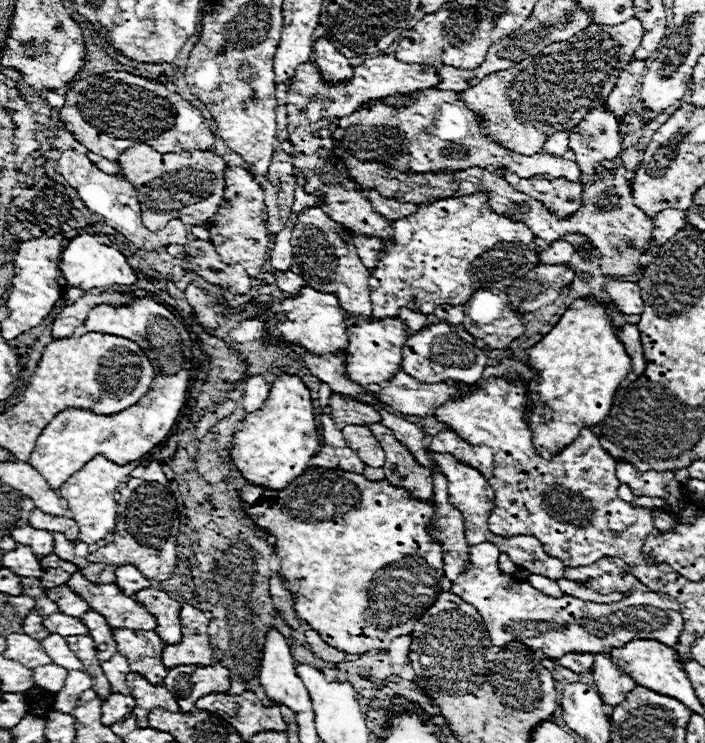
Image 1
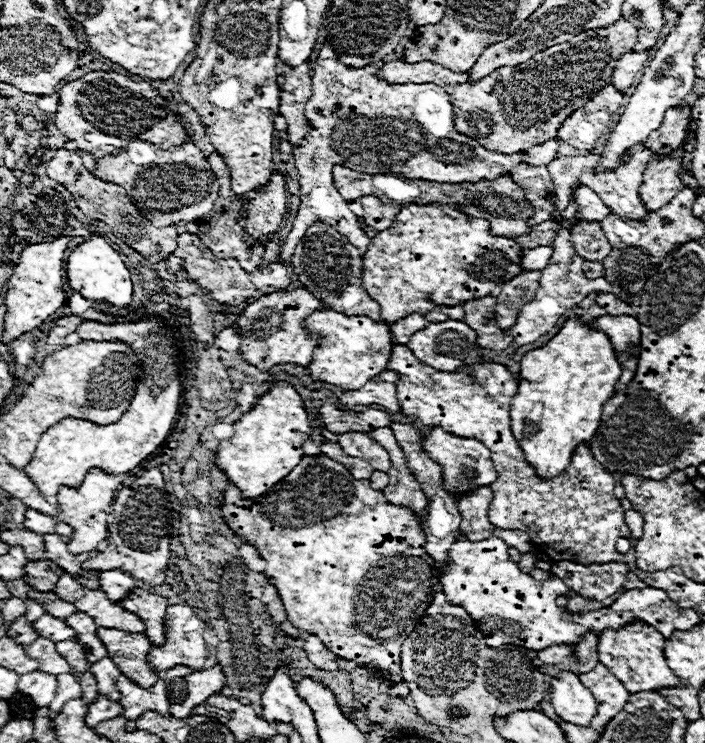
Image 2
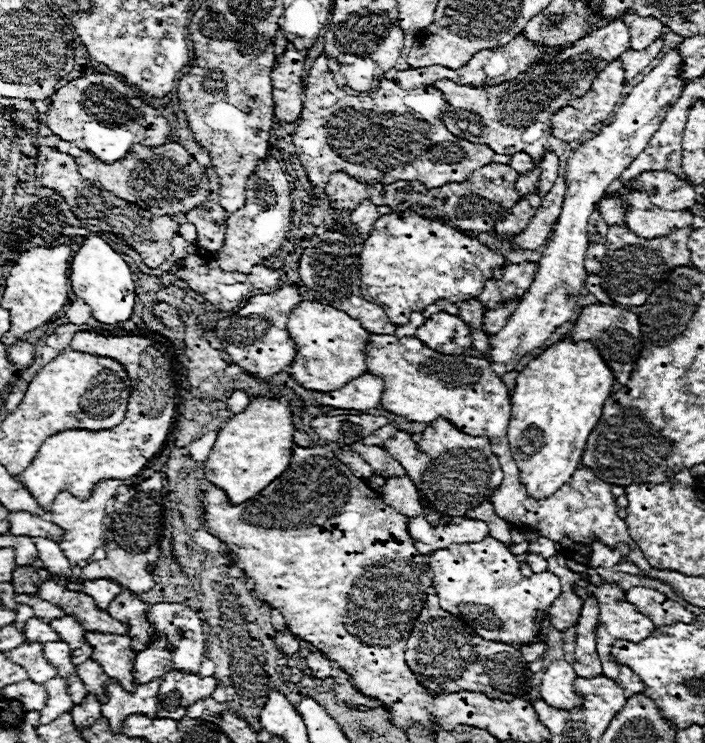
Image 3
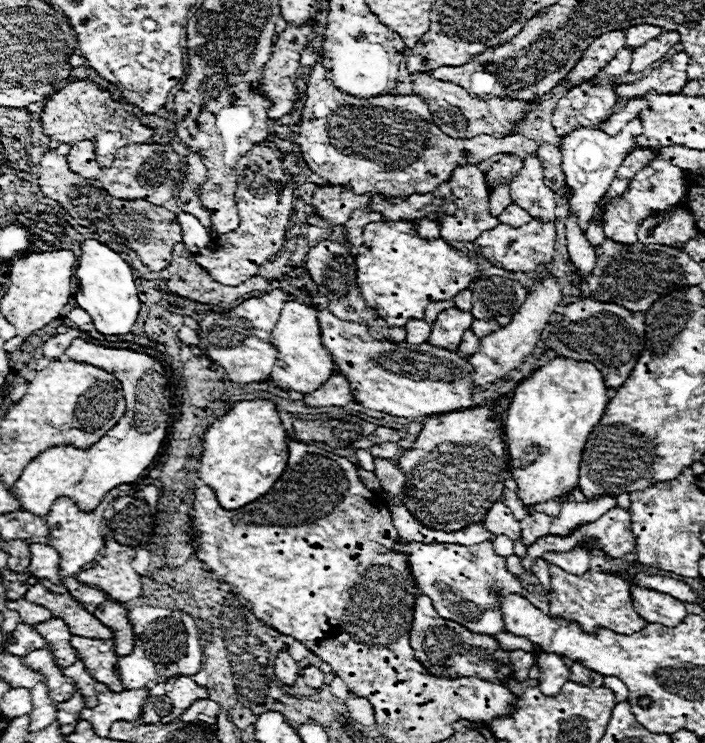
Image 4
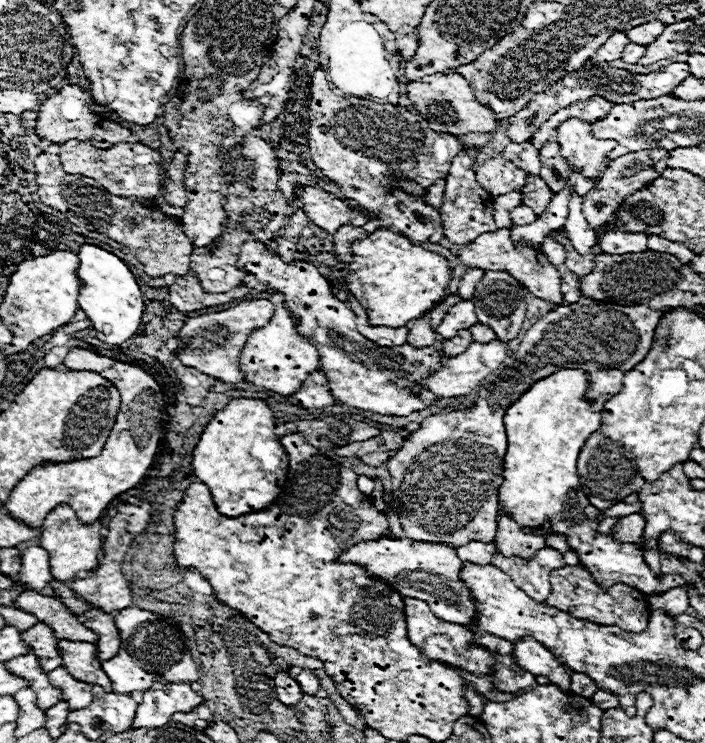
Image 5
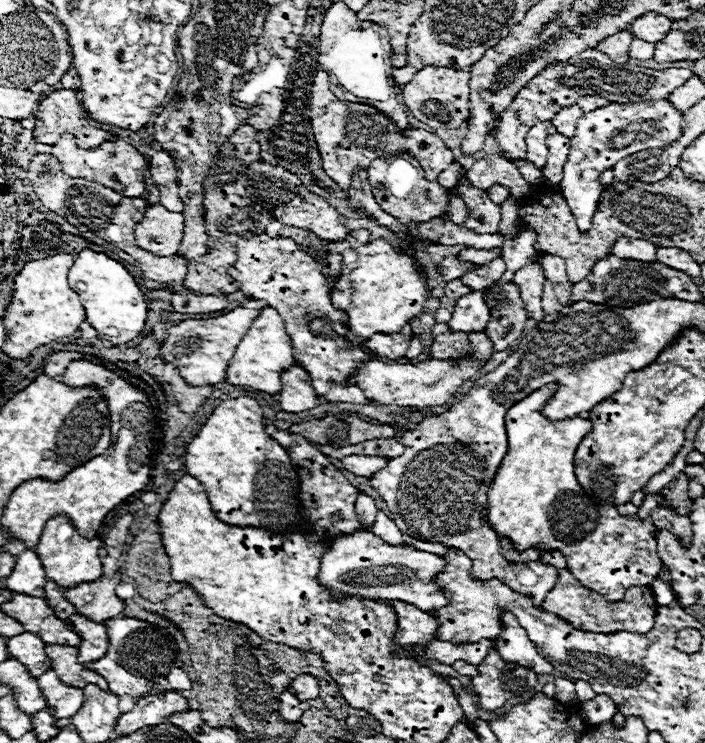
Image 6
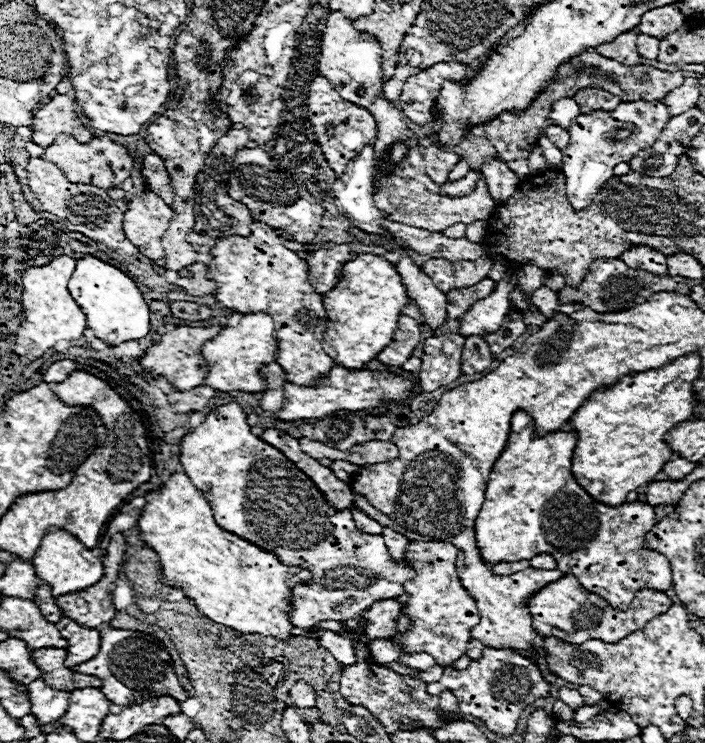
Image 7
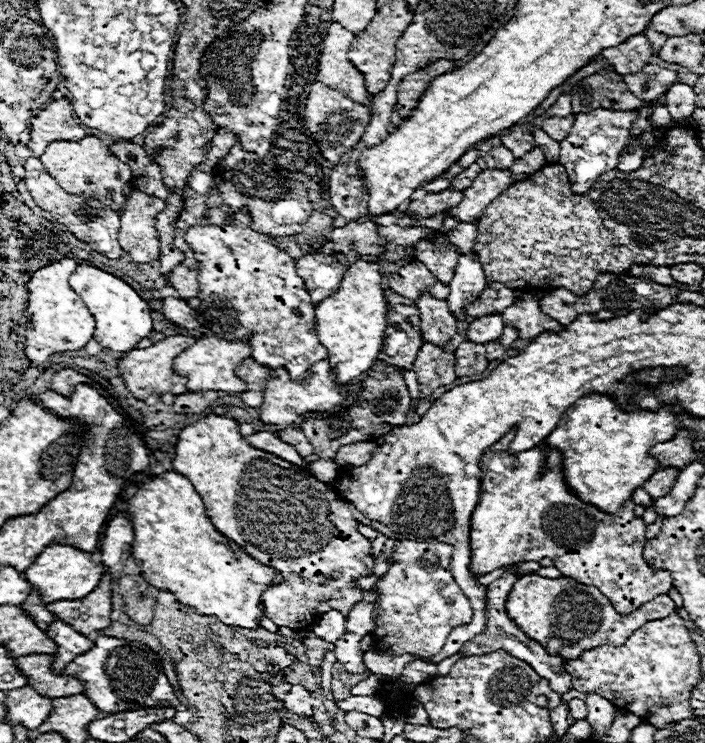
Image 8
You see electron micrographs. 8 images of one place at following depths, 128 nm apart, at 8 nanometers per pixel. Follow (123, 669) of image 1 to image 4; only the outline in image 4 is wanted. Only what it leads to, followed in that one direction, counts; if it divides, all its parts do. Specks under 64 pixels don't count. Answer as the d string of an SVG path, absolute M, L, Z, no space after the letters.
M76 662L76 664L72 664L72 666L62 668L62 674L74 680L76 692L82 694L86 708L94 708L94 706L96 706L96 690L94 690L96 680L92 680L92 676L84 670L84 666L82 666L80 662Z

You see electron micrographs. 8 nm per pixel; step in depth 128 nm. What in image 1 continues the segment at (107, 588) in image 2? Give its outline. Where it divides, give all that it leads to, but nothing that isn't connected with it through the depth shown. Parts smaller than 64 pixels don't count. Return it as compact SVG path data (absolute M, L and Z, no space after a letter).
M130 564L118 566L118 568L114 570L114 574L116 574L116 586L118 586L124 594L128 594L128 596L132 596L134 592L150 586L150 582L148 582L134 566L130 566Z

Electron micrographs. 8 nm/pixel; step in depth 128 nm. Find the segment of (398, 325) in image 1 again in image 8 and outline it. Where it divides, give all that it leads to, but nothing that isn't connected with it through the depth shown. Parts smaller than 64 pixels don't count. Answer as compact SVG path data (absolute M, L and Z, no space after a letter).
M216 336L202 338L192 344L192 348L186 348L180 352L180 356L174 358L174 372L186 378L186 392L206 392L206 390L216 390L216 392L244 392L246 384L234 376L234 368L240 364L240 360L250 358L250 348L244 342L226 342Z

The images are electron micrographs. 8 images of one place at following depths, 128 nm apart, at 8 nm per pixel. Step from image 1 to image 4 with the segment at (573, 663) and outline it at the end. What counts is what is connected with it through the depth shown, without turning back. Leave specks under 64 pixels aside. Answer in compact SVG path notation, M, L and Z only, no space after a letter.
M512 650L510 652L510 664L512 664L512 676L522 682L528 678L528 672L534 664L532 660L532 654L530 652L524 652L524 650Z

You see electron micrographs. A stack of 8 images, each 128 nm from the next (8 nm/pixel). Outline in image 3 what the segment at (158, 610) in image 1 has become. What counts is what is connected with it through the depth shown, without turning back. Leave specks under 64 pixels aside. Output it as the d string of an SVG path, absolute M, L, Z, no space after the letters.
M120 592L112 604L108 606L108 614L120 622L124 622L130 630L128 636L132 640L132 648L140 652L144 644L148 644L148 636L152 636L152 624L148 624L144 612L146 612L146 602L136 600L128 592Z

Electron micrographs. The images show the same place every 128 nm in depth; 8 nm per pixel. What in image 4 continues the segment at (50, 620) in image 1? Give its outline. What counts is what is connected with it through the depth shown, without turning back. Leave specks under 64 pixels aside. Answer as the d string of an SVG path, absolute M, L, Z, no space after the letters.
M18 624L14 632L10 632L10 638L4 644L4 654L12 654L12 656L26 656L28 652L36 650L36 648L44 648L46 640L42 636L38 636L36 632L32 632L32 626L28 624Z

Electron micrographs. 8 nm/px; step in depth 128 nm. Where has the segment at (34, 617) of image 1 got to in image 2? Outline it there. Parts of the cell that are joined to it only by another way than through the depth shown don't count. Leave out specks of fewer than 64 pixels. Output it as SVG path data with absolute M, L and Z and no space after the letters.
M24 616L12 622L12 626L8 628L6 636L12 638L16 644L22 644L22 646L28 646L28 644L32 644L32 640L38 638L36 632L34 632L34 628L32 628L32 624L28 624L28 622L24 620Z

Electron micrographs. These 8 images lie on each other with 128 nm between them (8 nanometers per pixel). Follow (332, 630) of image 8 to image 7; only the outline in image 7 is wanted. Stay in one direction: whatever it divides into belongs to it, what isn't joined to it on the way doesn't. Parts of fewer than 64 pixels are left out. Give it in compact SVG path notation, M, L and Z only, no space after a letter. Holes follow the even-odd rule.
M322 630L320 636L314 638L314 640L318 640L318 644L322 648L326 648L340 664L346 664L346 666L356 664L356 656L354 656L354 650L350 648L350 640L344 638L344 636L340 636L338 632ZM420 652L420 654L402 654L396 662L406 666L406 668L418 668L418 670L426 670L426 668L436 664L436 660L432 656L428 656L426 652Z

